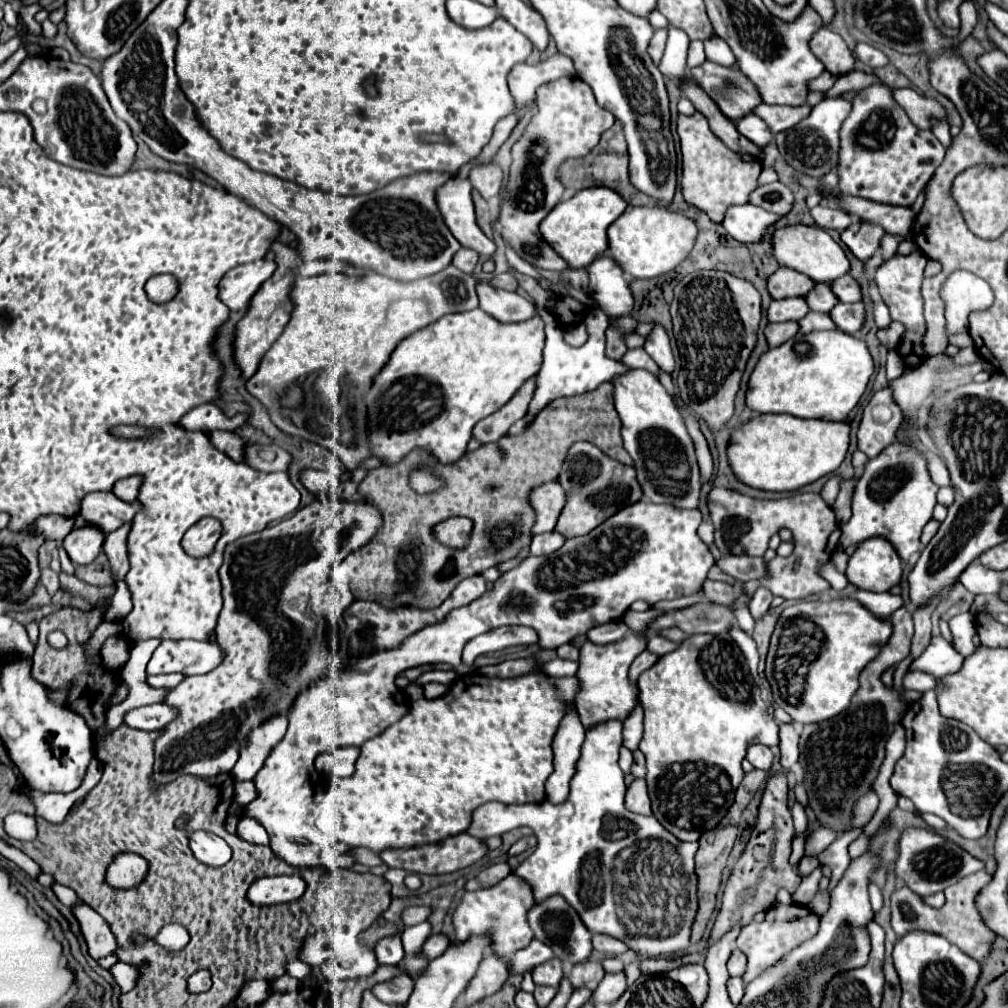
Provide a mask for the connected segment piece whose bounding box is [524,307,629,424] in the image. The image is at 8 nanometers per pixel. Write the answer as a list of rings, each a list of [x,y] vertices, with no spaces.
[[[536,307],[537,314],[542,318],[545,324],[545,350],[543,350],[543,366],[537,374],[535,380],[535,394],[529,404],[525,420],[527,424],[531,423],[535,416],[553,400],[557,398],[567,398],[567,396],[579,396],[585,392],[595,390],[603,382],[611,382],[611,378],[617,378],[617,374],[625,374],[629,370],[625,364],[615,362],[605,356],[605,330],[609,326],[607,316],[599,308],[591,308],[589,314],[585,316],[589,340],[581,348],[570,348],[563,340],[563,327],[557,318],[545,309]]]

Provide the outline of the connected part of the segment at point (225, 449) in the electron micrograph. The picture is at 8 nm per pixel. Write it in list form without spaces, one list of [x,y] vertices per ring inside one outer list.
[[[215,430],[209,434],[211,442],[215,444],[217,450],[221,450],[223,454],[227,454],[229,458],[233,458],[235,462],[245,462],[245,440],[239,438],[235,432],[221,432]]]

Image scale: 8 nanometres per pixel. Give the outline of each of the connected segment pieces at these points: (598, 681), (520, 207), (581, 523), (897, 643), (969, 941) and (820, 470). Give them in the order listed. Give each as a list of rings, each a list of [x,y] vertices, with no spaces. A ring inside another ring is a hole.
[[[627,634],[621,642],[613,642],[607,646],[595,646],[593,642],[585,642],[583,654],[579,658],[581,666],[577,672],[577,678],[581,680],[581,690],[577,694],[577,714],[585,730],[595,728],[601,722],[619,720],[625,722],[629,714],[635,710],[639,700],[637,686],[629,680],[629,666],[637,654],[641,654],[647,648],[647,638],[641,634]]]
[[[577,76],[557,78],[537,88],[537,114],[533,116],[525,134],[513,146],[513,164],[505,188],[505,202],[499,214],[499,224],[503,226],[501,236],[529,264],[555,272],[569,268],[567,262],[541,238],[539,224],[561,200],[563,184],[555,178],[559,164],[569,156],[587,156],[597,146],[601,134],[613,126],[613,122],[613,114],[597,104],[593,90]],[[563,138],[565,154],[557,154]]]
[[[577,442],[575,446],[571,446],[567,460],[563,464],[563,470],[561,470],[559,482],[567,490],[567,504],[555,528],[565,538],[583,536],[591,532],[609,516],[613,516],[617,510],[633,502],[639,502],[643,498],[643,490],[635,478],[633,466],[625,466],[609,458],[607,454],[603,454],[597,446],[589,442]]]
[[[899,608],[891,614],[893,620],[893,636],[879,652],[879,656],[865,666],[859,676],[859,690],[855,692],[849,712],[841,712],[839,716],[803,726],[799,740],[799,764],[805,770],[803,786],[809,796],[809,806],[821,826],[837,830],[843,834],[849,828],[849,818],[853,818],[853,806],[857,798],[863,798],[865,792],[871,790],[879,766],[885,758],[885,742],[889,740],[895,724],[901,722],[905,714],[905,704],[901,702],[901,692],[889,688],[881,682],[881,674],[889,666],[897,666],[901,660],[909,656],[911,638],[913,638],[913,618],[907,608]]]
[[[979,870],[979,872],[963,878],[961,882],[957,882],[945,890],[947,902],[939,910],[927,906],[921,900],[921,896],[911,892],[907,886],[901,886],[891,896],[891,910],[893,910],[891,926],[899,938],[903,938],[909,930],[929,930],[933,934],[947,938],[953,946],[957,946],[961,952],[975,958],[977,962],[985,962],[985,958],[991,952],[991,942],[997,938],[997,934],[993,930],[985,928],[985,922],[983,922],[983,918],[975,906],[975,898],[989,882],[991,882],[991,876],[985,870]]]
[[[761,414],[733,432],[727,456],[737,478],[747,486],[773,492],[797,490],[841,466],[849,448],[849,434],[851,426],[847,422],[801,420],[789,414]]]

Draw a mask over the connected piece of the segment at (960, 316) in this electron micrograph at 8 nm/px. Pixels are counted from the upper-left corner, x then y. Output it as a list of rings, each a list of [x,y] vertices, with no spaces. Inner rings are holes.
[[[967,270],[953,272],[941,288],[940,296],[945,303],[946,334],[967,332],[969,312],[993,304],[993,292],[987,282]]]

